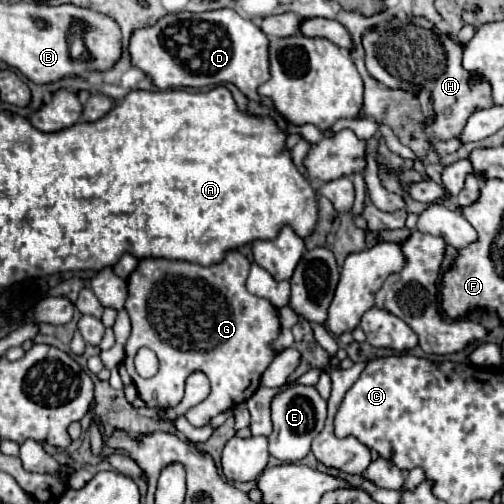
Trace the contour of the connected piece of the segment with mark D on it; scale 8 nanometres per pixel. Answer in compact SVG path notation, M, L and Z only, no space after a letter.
M230 8L162 16L154 26L132 32L128 54L132 66L140 68L160 90L234 84L246 98L272 108L272 102L260 98L256 92L256 88L270 78L268 40L254 22L238 16Z

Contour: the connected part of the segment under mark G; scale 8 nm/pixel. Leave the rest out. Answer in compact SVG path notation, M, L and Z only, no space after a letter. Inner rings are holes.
M230 250L224 254L224 260L212 266L200 266L192 262L170 262L170 260L140 260L138 268L128 278L128 298L126 298L126 312L132 320L132 334L126 342L126 356L124 364L128 374L134 380L138 396L146 404L146 408L166 410L180 404L184 398L184 380L196 368L206 372L210 378L212 390L204 402L190 408L186 418L192 426L208 426L214 416L234 408L240 402L246 402L260 386L260 378L270 362L276 358L276 350L272 342L280 334L280 316L278 310L260 296L254 296L246 290L246 276L250 270L250 262L238 250ZM148 346L156 352L160 360L160 370L154 378L140 378L134 370L134 356L136 352Z

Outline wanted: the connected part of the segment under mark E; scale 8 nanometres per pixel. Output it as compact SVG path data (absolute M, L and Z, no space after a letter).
M294 386L278 394L272 402L274 430L268 436L270 454L280 462L298 462L310 452L312 440L322 432L326 420L326 400L320 398L314 386Z

